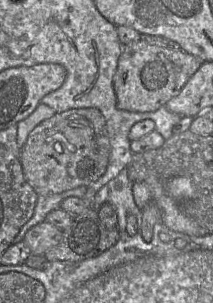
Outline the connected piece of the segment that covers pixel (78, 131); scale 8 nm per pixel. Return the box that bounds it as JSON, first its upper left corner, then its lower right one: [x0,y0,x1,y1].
[19,108,111,196]

